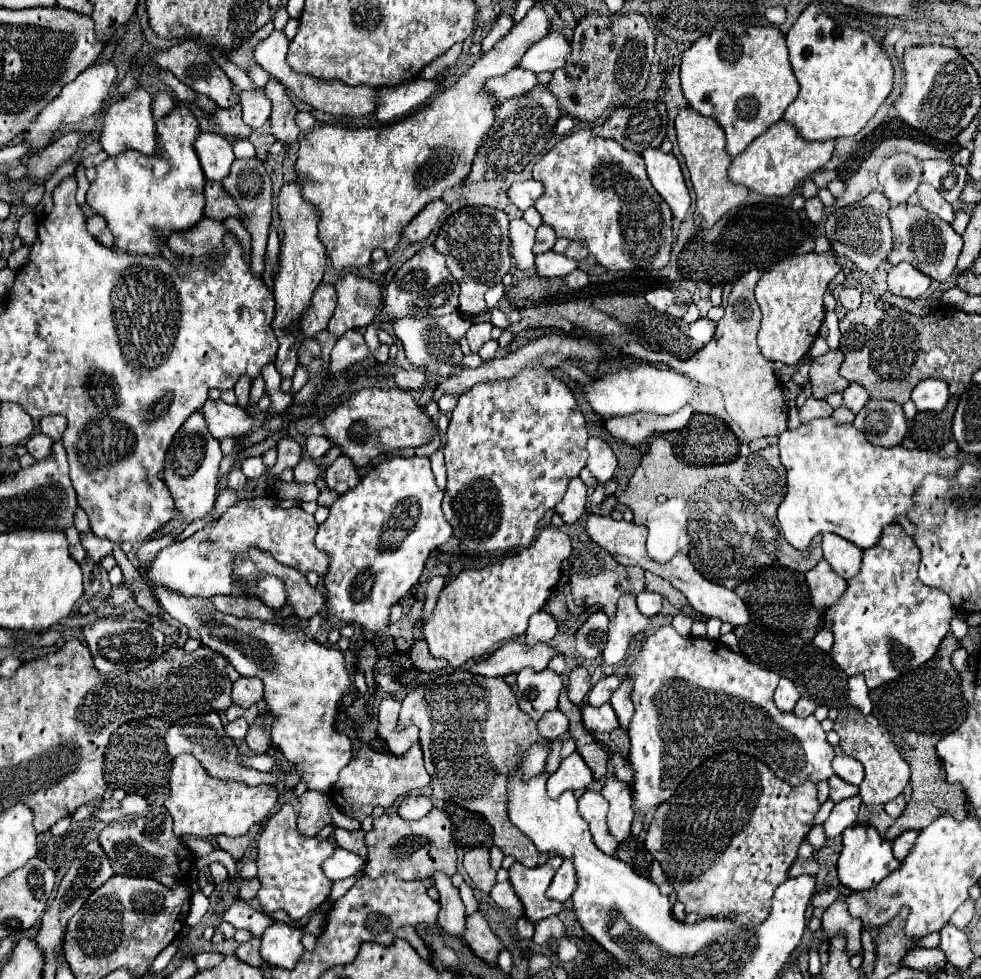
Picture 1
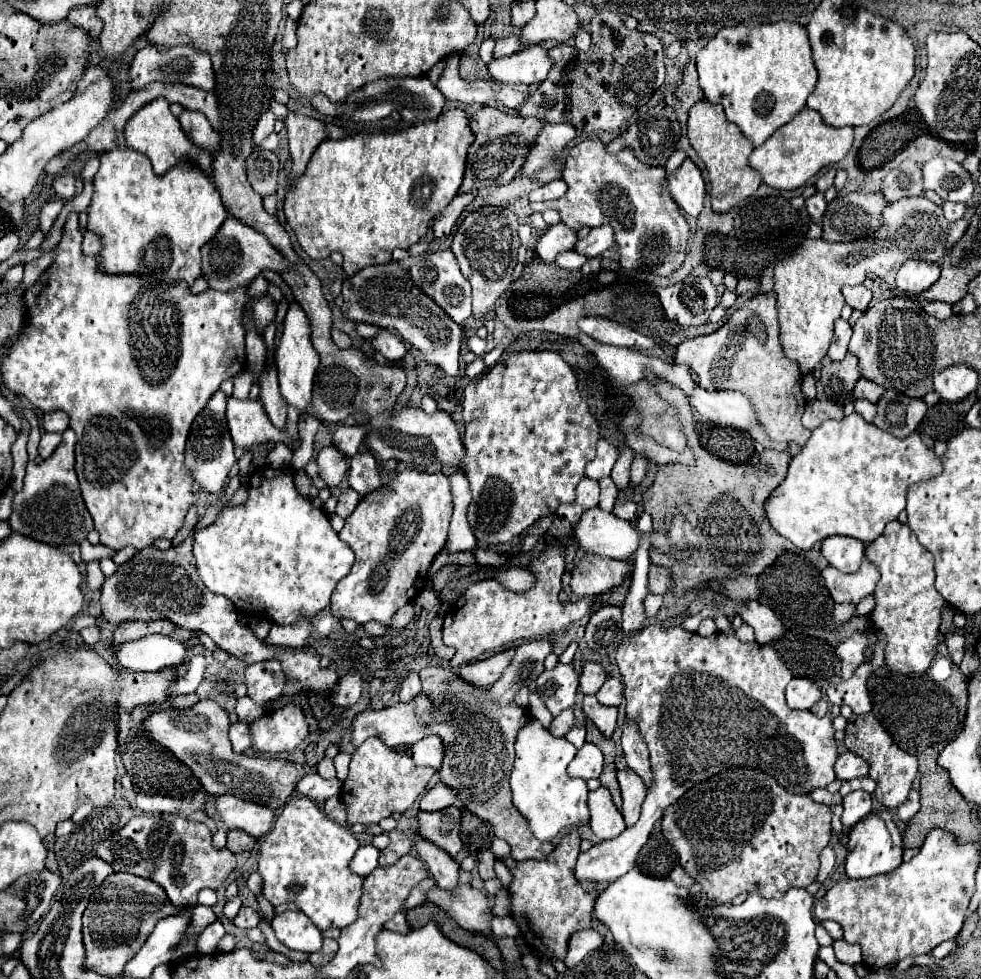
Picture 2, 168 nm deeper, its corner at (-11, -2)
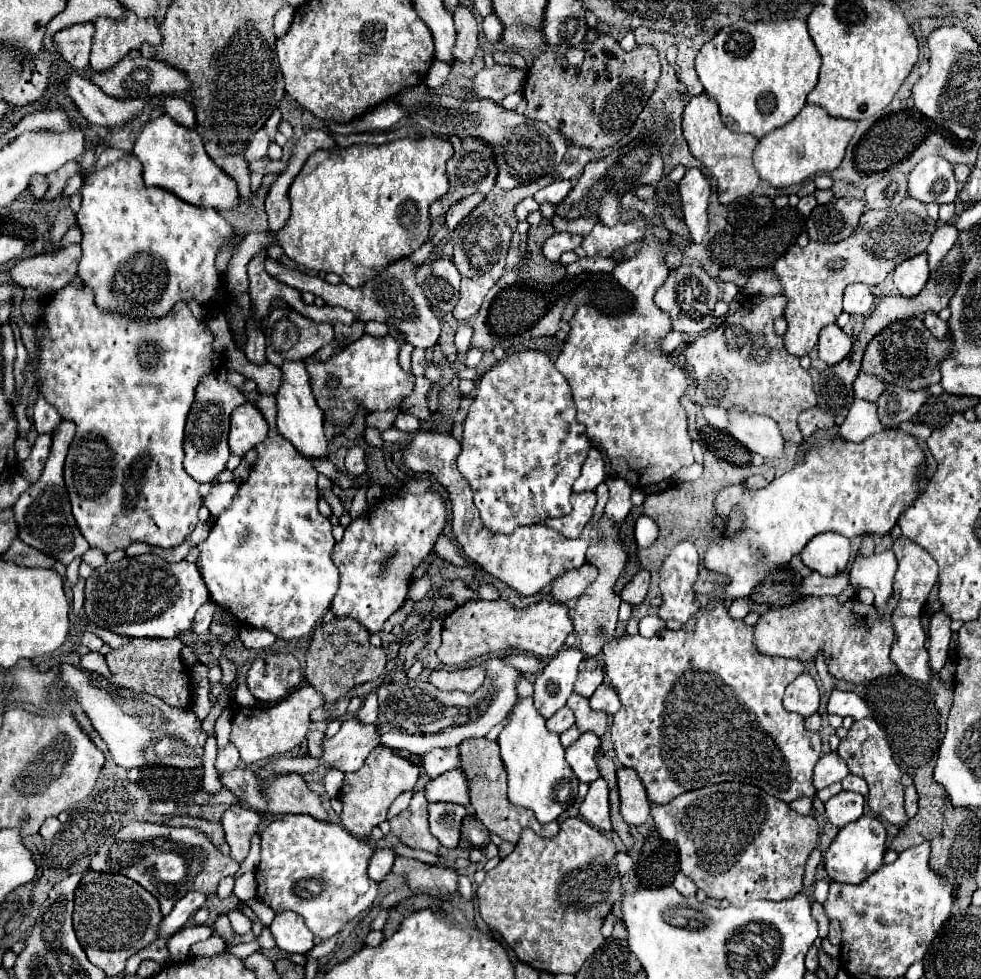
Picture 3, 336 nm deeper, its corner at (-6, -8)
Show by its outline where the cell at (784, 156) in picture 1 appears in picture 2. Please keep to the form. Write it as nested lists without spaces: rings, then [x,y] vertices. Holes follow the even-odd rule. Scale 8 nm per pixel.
[[[813,109],[799,111],[787,125],[777,129],[759,149],[753,149],[749,157],[751,169],[755,169],[763,183],[773,189],[797,189],[805,185],[811,177],[815,177],[823,167],[839,163],[853,143],[853,129],[831,129],[823,125],[823,119],[819,113],[813,113]]]

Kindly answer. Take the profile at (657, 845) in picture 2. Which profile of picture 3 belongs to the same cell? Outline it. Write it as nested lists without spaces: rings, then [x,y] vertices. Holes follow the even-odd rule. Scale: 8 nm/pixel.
[[[656,831],[650,833],[644,841],[634,871],[640,885],[646,889],[670,885],[674,881],[674,875],[680,871],[676,845],[664,841]]]

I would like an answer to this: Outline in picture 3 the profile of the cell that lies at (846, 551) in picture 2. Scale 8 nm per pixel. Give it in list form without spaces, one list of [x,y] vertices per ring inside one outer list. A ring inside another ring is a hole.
[[[826,531],[810,539],[810,543],[802,549],[800,557],[802,563],[812,571],[818,571],[824,577],[834,577],[848,567],[850,541],[840,533]]]

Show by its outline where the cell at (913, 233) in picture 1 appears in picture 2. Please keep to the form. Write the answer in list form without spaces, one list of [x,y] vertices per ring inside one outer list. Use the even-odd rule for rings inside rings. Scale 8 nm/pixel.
[[[923,195],[899,199],[883,211],[883,219],[885,219],[883,229],[879,229],[875,237],[855,241],[849,247],[845,243],[827,243],[825,239],[807,239],[797,249],[795,257],[789,257],[775,265],[773,291],[777,295],[777,311],[779,311],[779,341],[783,347],[783,355],[795,361],[801,367],[801,371],[811,371],[827,355],[827,349],[833,341],[833,323],[835,319],[841,317],[841,309],[845,305],[841,295],[843,285],[859,285],[861,273],[863,273],[863,279],[865,275],[875,275],[879,263],[887,263],[887,267],[895,263],[905,263],[907,259],[917,259],[917,261],[927,261],[937,265],[943,263],[943,257],[947,255],[949,221],[943,217],[943,209],[939,205],[931,203]]]

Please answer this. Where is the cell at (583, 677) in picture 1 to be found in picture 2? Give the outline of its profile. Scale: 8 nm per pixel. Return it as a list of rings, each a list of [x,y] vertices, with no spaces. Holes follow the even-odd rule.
[[[585,663],[583,673],[581,673],[581,681],[579,681],[579,691],[583,695],[595,695],[601,689],[605,679],[607,679],[605,669],[599,663]]]

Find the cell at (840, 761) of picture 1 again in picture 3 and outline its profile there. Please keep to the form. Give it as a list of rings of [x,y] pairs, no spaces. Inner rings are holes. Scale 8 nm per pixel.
[[[828,753],[822,755],[820,761],[814,767],[814,775],[812,775],[812,785],[816,789],[824,789],[836,781],[842,781],[848,773],[846,763],[840,759],[838,753]]]

